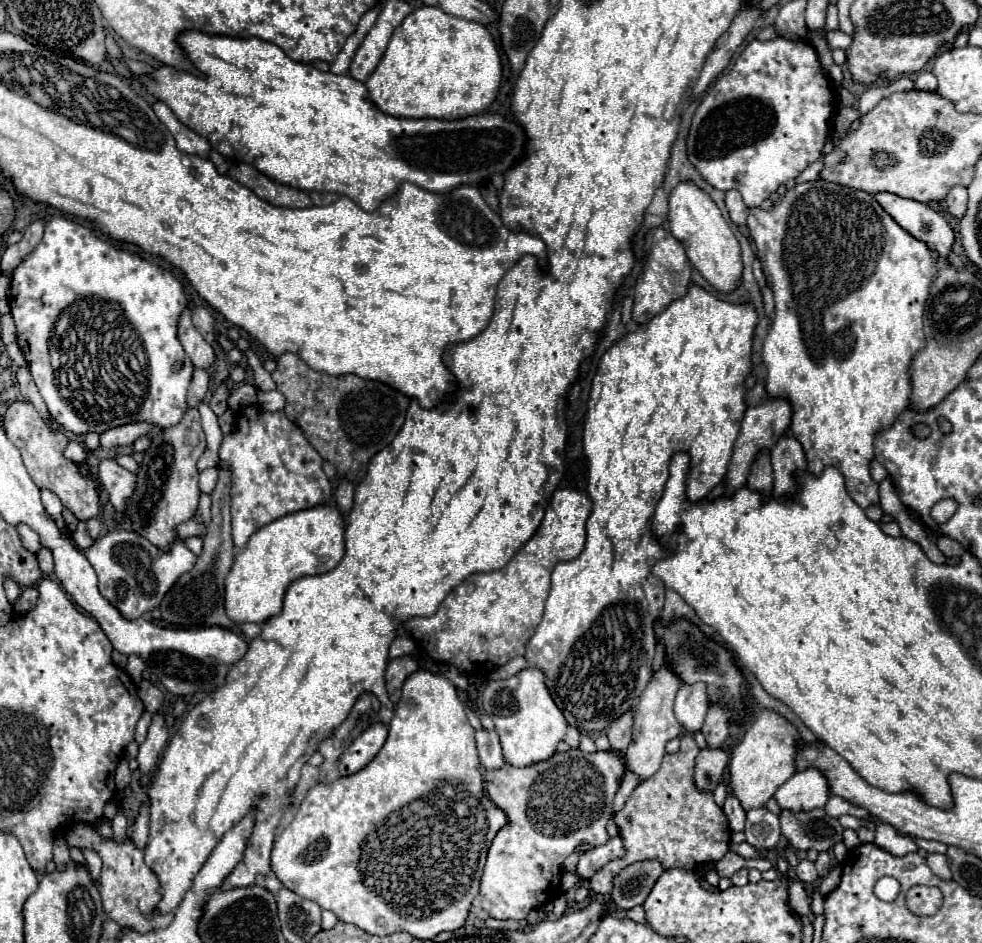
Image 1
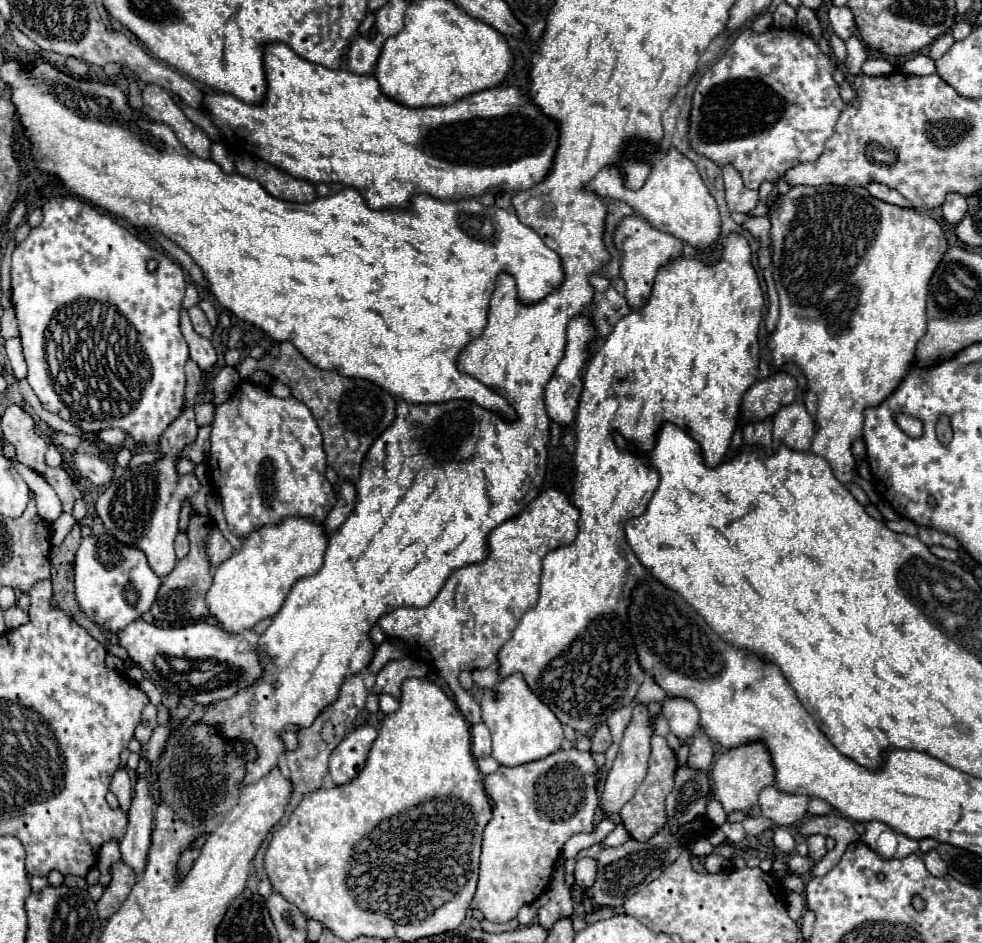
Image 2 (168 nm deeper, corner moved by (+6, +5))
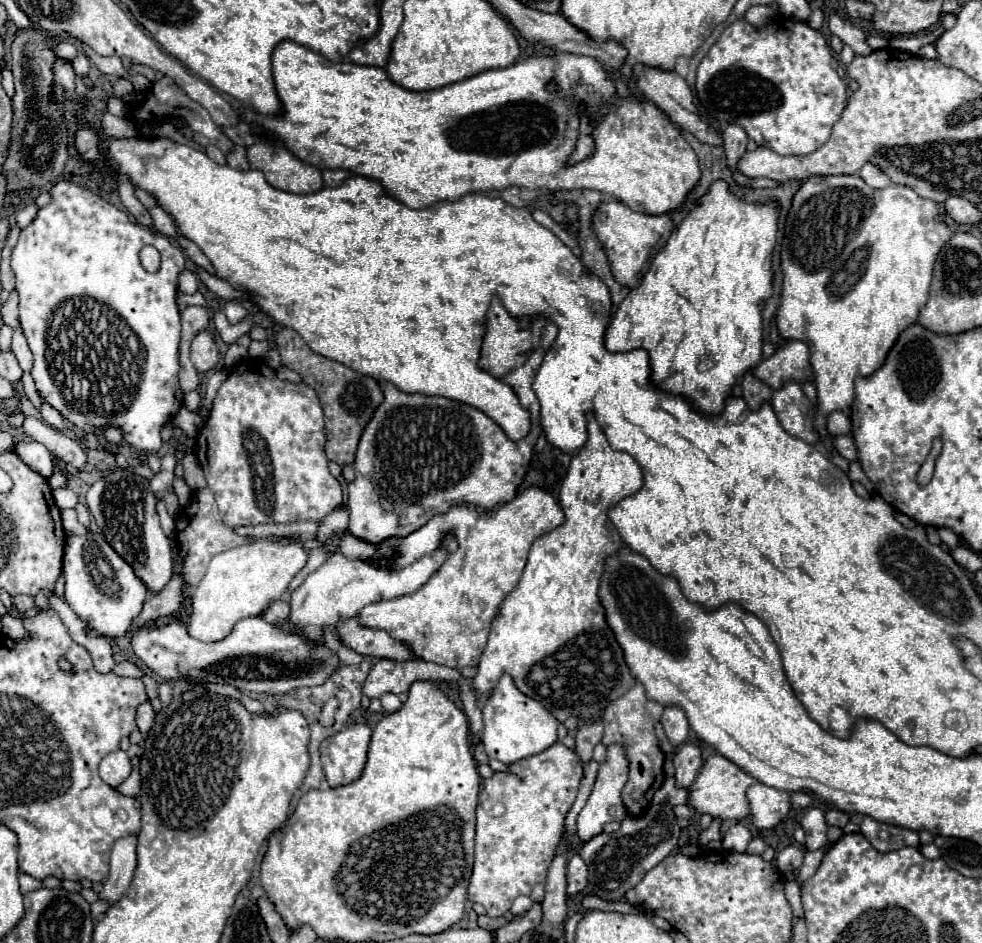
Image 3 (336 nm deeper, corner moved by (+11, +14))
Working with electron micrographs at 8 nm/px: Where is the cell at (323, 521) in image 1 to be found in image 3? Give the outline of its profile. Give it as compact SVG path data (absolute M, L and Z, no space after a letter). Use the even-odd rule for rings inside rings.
M253 540L251 544L213 556L207 574L191 598L189 636L201 642L217 642L229 636L241 618L261 616L273 602L287 594L289 582L305 566L305 560L307 552L297 540L287 546L275 544L275 540Z

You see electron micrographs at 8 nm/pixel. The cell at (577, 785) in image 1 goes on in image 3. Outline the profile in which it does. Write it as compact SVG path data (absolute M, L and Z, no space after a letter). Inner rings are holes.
M557 742L541 754L519 760L511 766L511 772L495 772L489 780L483 780L477 802L475 866L469 900L483 904L489 916L503 916L517 896L529 896L535 884L545 882L549 856L553 856L553 848L561 840L565 814L575 802L581 778L581 760L573 750ZM499 806L505 808L503 814L499 814Z

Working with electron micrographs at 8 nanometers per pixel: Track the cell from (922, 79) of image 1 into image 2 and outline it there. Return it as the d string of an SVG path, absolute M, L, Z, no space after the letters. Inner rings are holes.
M916 55L916 57L908 59L900 69L906 75L918 75L918 77L926 77L926 75L936 73L934 61L930 57L926 57L926 55Z

